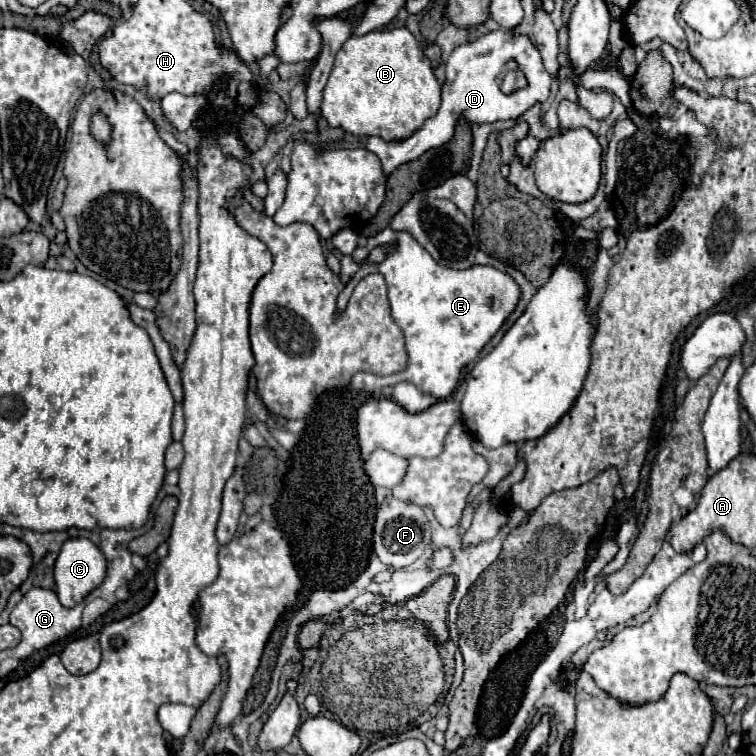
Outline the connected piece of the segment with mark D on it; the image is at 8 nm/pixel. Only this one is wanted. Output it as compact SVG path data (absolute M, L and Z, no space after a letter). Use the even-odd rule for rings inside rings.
M496 30L490 32L476 42L468 42L464 46L458 46L448 62L446 62L446 82L442 86L442 104L434 118L428 118L424 128L410 136L408 140L388 144L376 136L368 138L366 150L376 154L382 162L382 172L390 176L398 166L412 162L420 158L430 148L440 148L448 140L452 140L458 120L466 120L468 124L492 124L496 120L510 120L522 116L528 108L532 108L536 102L544 102L550 94L550 82L552 76L546 72L538 48L530 42L526 36L516 36L510 30ZM514 60L518 68L524 72L524 78L528 86L524 90L516 90L512 94L504 94L498 84L498 76L504 70L504 66Z

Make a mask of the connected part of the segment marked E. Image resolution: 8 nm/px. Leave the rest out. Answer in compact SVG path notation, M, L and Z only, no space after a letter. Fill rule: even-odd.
M384 228L376 236L368 238L366 246L358 246L352 252L352 258L362 264L368 258L370 248L380 244L396 244L396 250L386 256L382 264L366 264L350 278L338 296L336 314L346 308L352 296L352 288L356 288L364 276L380 272L388 284L392 318L402 328L406 338L408 366L406 370L390 376L356 372L350 380L350 386L356 392L364 390L372 394L384 386L394 386L406 380L416 384L420 390L444 400L454 392L460 380L460 370L478 356L482 346L512 314L520 298L520 288L508 274L492 266L472 266L468 270L444 268L436 264L432 256L428 256L428 252L424 252L424 248L420 248L420 244L408 232L394 232L392 228Z

